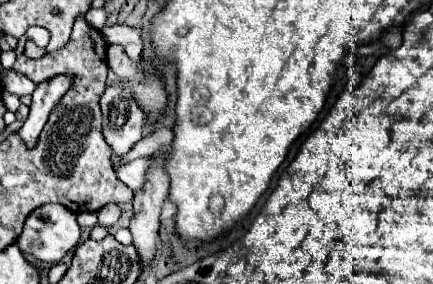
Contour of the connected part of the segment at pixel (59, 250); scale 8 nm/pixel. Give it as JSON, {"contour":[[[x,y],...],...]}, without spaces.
{"contour":[[[45,204],[27,216],[25,228],[23,228],[21,236],[17,238],[17,244],[23,252],[33,254],[35,258],[39,258],[43,262],[57,264],[71,248],[77,246],[79,234],[81,234],[81,228],[77,224],[77,216],[71,210],[67,210],[61,204]]]}

